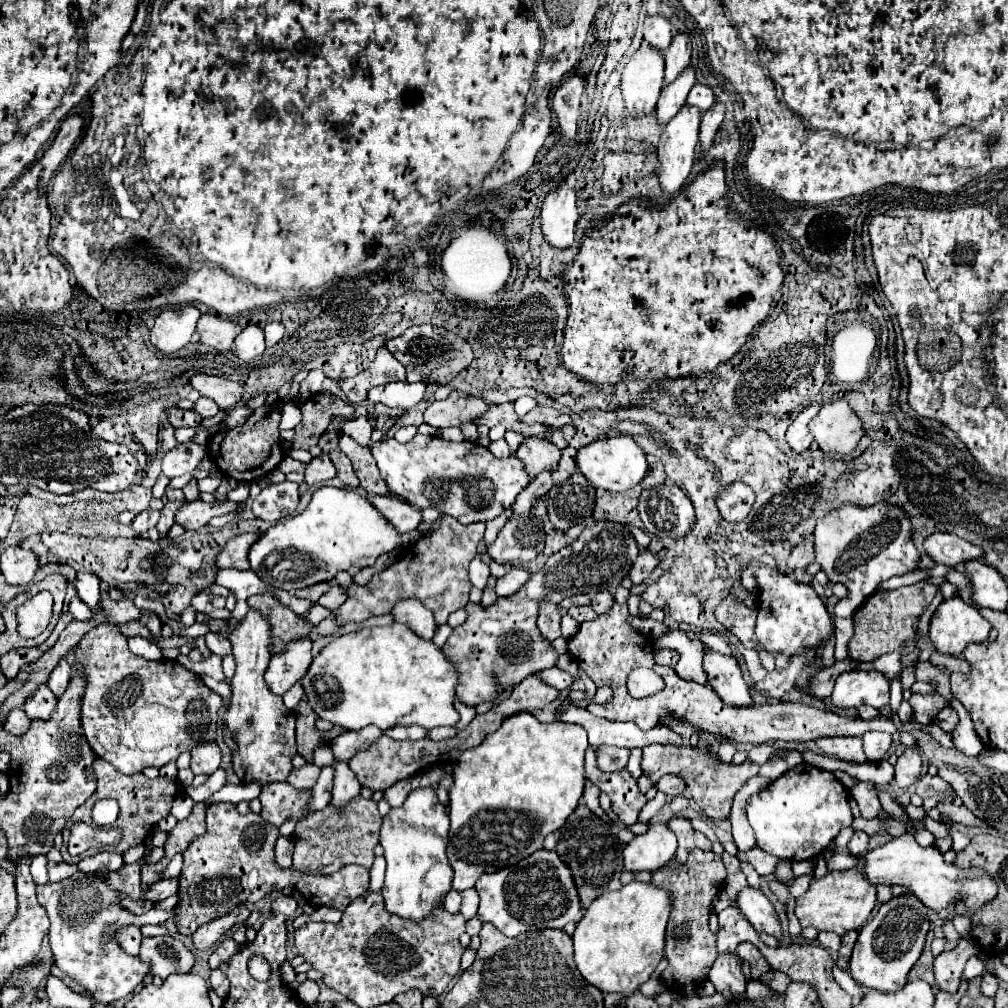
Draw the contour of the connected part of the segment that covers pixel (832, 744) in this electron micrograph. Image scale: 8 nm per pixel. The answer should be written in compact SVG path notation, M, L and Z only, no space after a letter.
M823 738L823 740L817 740L817 746L825 756L831 756L831 758L839 758L853 764L867 762L863 754L861 738Z

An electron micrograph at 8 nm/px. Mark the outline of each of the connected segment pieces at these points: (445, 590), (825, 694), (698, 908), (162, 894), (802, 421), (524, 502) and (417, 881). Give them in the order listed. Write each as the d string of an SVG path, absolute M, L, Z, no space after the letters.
M443 516L435 532L425 534L415 544L403 548L401 556L383 572L373 574L373 578L365 586L351 582L351 586L347 588L345 604L335 612L337 626L345 626L349 622L363 622L371 616L391 614L395 602L409 598L423 602L433 612L435 622L439 626L447 624L449 614L459 608L465 608L465 604L469 602L471 582L467 568L469 562L477 556L477 546L483 540L483 534L485 534L483 522L463 526L455 518Z
M835 662L831 668L827 670L819 670L815 678L811 678L811 686L809 686L809 692L815 700L825 700L831 696L833 692L833 684L835 684L835 678L843 672L851 670L851 662Z
M695 848L685 864L677 864L675 860L667 862L663 868L655 870L651 884L665 888L671 894L671 916L667 924L667 944L665 954L669 958L669 966L663 972L665 988L673 994L691 994L699 988L701 982L707 980L709 968L715 962L715 936L709 930L709 914L713 898L721 892L725 884L725 866L721 856L715 852L703 852Z
M169 878L169 880L159 880L155 884L151 884L151 888L143 894L143 900L149 900L149 902L161 902L169 896L173 896L177 892L179 884L177 884L177 878Z
M819 406L805 408L805 410L793 420L793 424L791 424L789 430L787 430L785 440L787 440L789 448L791 448L795 454L803 454L805 450L809 450L809 446L811 446L811 442L813 442L811 436L809 436L809 432L807 432L807 424L809 424L809 420L815 416L815 412L819 412Z
M543 472L543 474L539 474L539 476L537 476L535 480L531 480L529 486L517 496L515 504L511 506L513 516L529 514L531 506L533 506L543 494L547 494L551 488L553 488L553 484L551 484L551 472Z
M433 788L411 790L403 806L391 808L383 818L379 844L385 848L387 872L381 888L385 908L405 920L423 920L439 908L451 892L451 864L445 856L449 818L445 806L437 800Z

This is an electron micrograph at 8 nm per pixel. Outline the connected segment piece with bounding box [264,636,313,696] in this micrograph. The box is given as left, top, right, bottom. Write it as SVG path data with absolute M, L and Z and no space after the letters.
M311 638L293 640L287 646L287 652L272 656L271 662L264 674L264 678L271 692L282 696L295 682L299 682L313 656L311 656Z

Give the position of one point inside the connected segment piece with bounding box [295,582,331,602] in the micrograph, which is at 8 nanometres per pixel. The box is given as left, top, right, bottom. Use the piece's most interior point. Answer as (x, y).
(315, 592)

